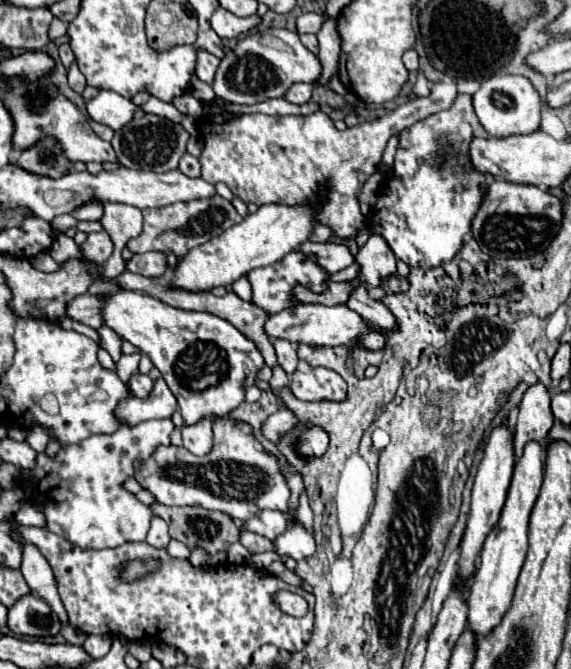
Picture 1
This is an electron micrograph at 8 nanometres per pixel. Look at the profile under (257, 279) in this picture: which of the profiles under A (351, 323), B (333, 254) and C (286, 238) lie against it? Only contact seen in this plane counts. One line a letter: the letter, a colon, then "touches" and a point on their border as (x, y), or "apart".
A: touches (283, 310)
B: touches (314, 260)
C: touches (272, 263)

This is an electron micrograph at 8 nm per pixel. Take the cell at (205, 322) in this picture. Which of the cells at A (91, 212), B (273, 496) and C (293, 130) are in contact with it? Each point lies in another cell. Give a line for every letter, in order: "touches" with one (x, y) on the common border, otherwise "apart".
A: apart
B: touches (219, 416)
C: apart

